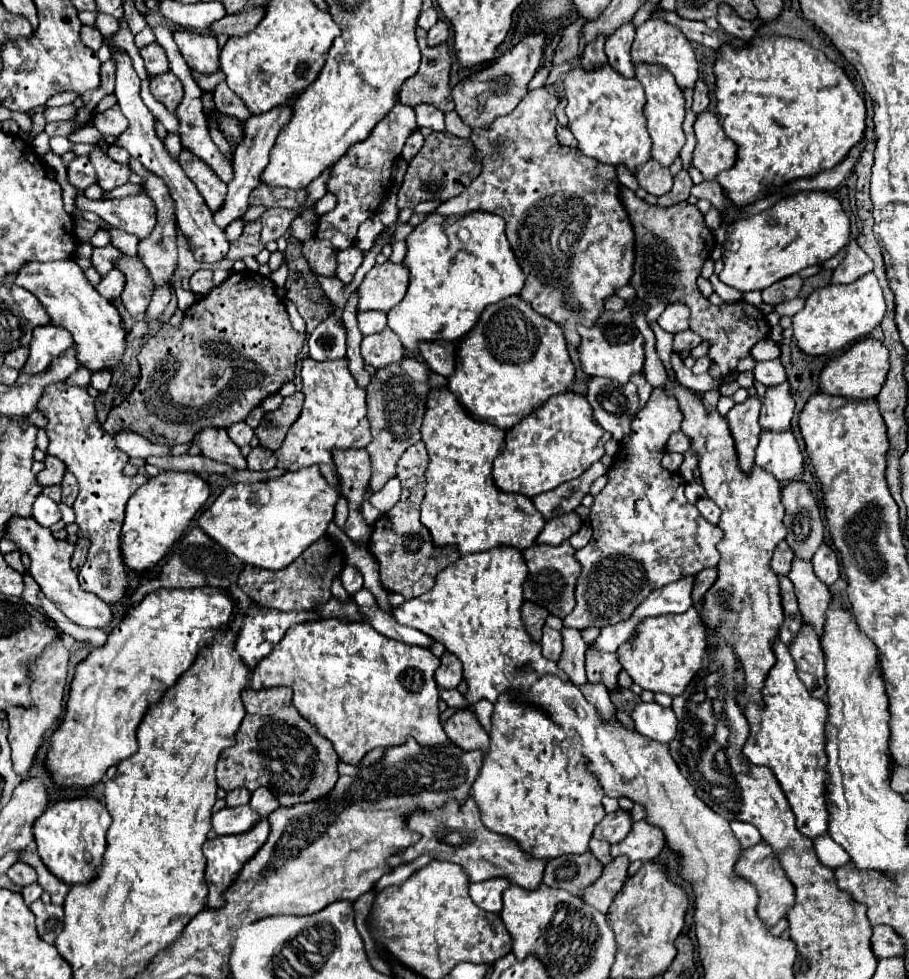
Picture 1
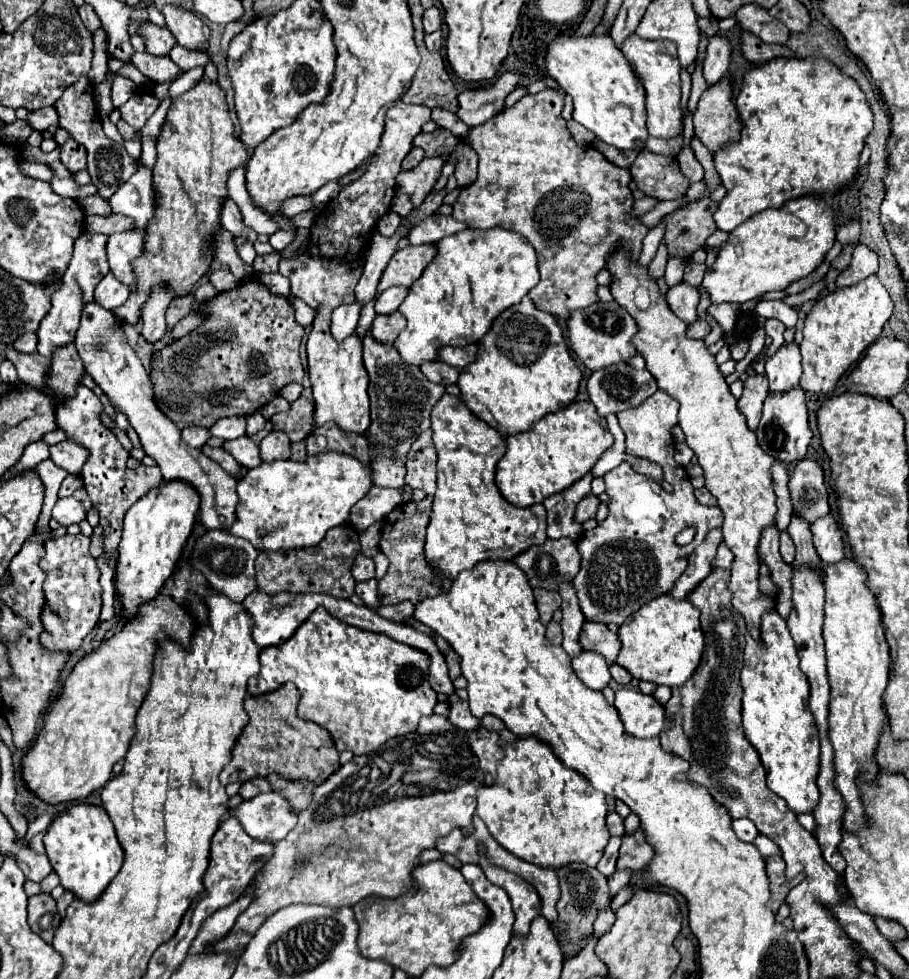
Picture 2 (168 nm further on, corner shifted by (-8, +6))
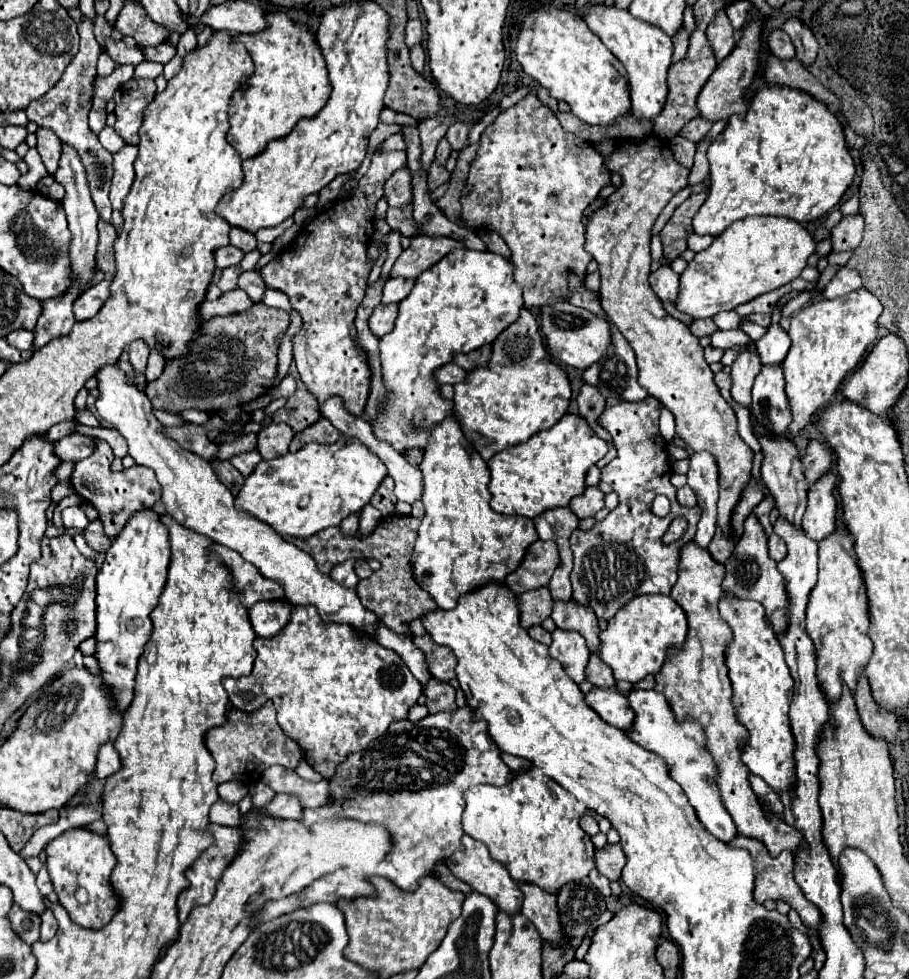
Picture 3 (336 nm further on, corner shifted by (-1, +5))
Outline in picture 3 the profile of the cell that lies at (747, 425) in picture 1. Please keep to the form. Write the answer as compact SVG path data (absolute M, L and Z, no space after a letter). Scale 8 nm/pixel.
M745 349L737 361L733 363L731 367L731 397L735 403L739 403L741 407L751 407L751 387L753 387L753 381L757 377L757 373L761 371L761 361L757 357L757 353L751 353L749 349Z

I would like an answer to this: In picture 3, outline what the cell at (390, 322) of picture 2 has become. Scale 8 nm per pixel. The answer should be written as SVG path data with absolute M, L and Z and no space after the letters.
M377 305L369 317L369 329L375 337L383 337L393 331L397 319L397 305Z

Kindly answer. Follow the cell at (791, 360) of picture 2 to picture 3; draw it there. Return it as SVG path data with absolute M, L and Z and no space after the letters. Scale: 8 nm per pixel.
M771 325L767 333L757 341L757 353L763 365L783 365L789 347L791 339L779 325Z

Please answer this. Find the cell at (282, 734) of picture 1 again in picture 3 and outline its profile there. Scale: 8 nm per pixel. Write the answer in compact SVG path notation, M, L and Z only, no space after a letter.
M267 701L261 709L253 713L241 713L239 709L229 711L227 725L211 729L205 737L207 749L211 751L217 767L215 767L215 783L225 781L241 781L245 785L253 785L261 779L261 773L271 765L281 765L285 769L295 771L301 761L305 761L305 753L297 741L293 741L279 727L275 719L275 705Z

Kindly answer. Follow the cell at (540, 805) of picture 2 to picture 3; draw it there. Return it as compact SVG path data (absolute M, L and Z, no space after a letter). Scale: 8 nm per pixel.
M531 765L529 771L513 773L511 781L503 787L475 785L465 791L463 799L465 799L465 813L463 813L465 833L475 837L477 841L483 841L491 857L501 861L515 881L535 883L549 893L557 893L561 885L589 875L589 871L595 867L593 865L595 845L579 825L581 817L587 815L585 805L579 805L573 795L561 789L561 785L557 785L553 779L545 777L541 769L537 769L535 765Z

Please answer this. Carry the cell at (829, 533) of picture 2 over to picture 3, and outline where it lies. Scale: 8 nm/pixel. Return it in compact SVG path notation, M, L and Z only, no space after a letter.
M827 473L809 491L807 511L803 515L803 531L815 543L823 541L835 531L837 501L833 495L833 487L835 487L835 475Z

